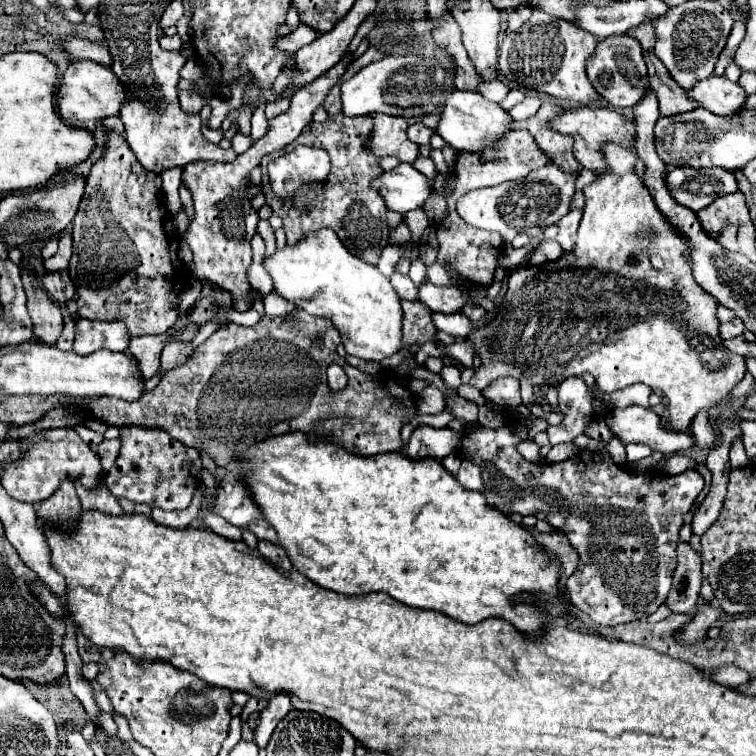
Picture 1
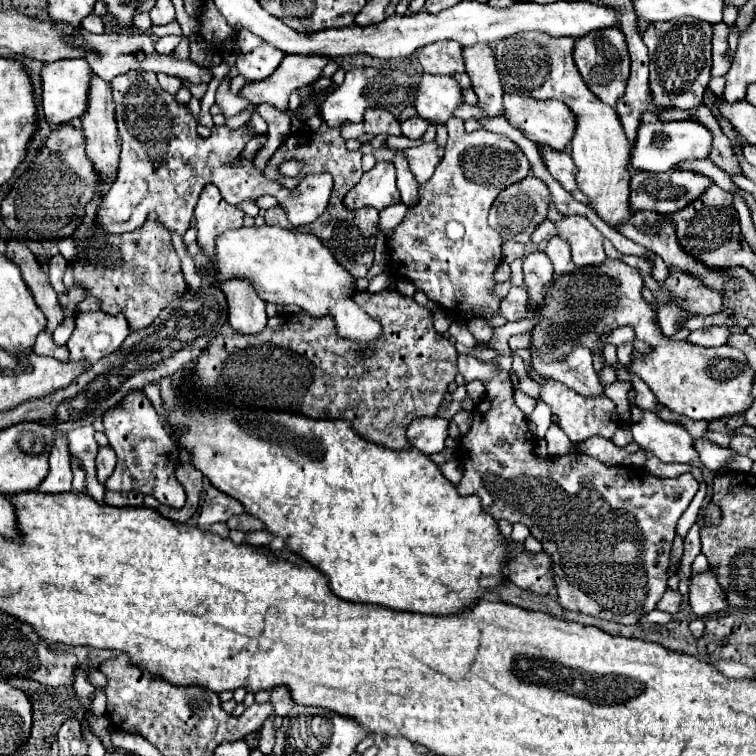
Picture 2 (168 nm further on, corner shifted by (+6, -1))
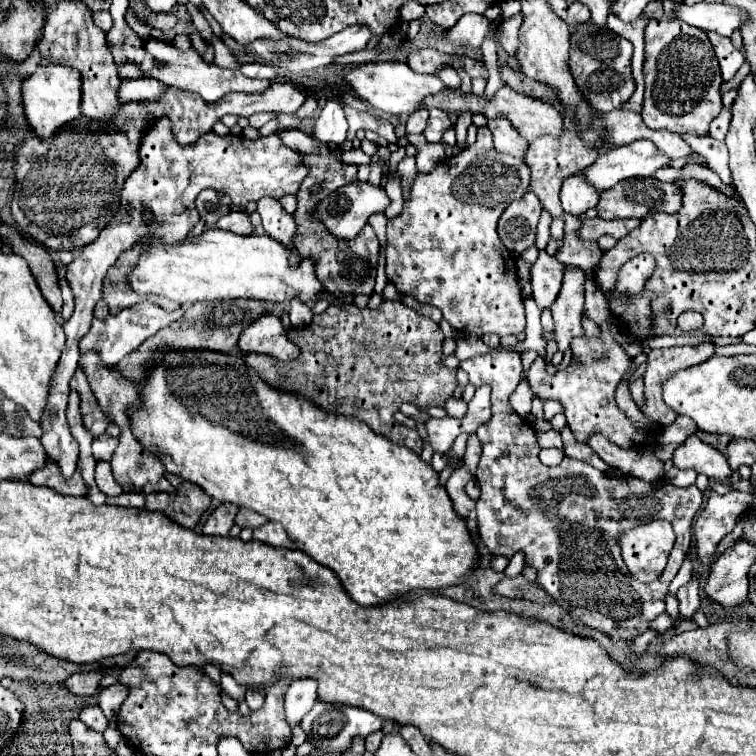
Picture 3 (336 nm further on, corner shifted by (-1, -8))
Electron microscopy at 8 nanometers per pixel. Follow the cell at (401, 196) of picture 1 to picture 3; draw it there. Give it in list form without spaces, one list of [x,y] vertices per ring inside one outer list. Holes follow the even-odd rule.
[[[355,181],[355,183],[347,183],[347,185],[339,187],[329,197],[321,199],[317,203],[313,215],[327,227],[327,231],[333,237],[337,237],[337,239],[353,239],[359,233],[359,229],[367,223],[369,215],[373,215],[375,211],[383,211],[387,205],[389,205],[389,197],[379,185],[373,187],[369,183]]]

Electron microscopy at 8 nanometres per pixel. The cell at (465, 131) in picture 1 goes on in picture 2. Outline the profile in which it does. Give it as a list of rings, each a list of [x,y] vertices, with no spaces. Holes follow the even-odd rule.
[[[424,74],[414,106],[420,118],[434,126],[444,126],[462,102],[462,88],[454,78]]]

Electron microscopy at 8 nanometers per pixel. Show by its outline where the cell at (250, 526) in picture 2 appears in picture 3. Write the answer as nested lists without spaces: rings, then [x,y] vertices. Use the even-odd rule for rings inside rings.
[[[239,507],[239,511],[237,511],[237,525],[239,525],[239,527],[257,529],[257,527],[261,527],[261,525],[267,523],[267,521],[269,521],[269,519],[267,519],[265,515],[259,515],[259,513],[255,513],[255,511],[247,509],[247,507]]]

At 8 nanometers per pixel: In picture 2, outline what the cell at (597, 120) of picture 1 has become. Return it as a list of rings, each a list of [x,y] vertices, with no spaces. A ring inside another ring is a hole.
[[[504,94],[504,108],[506,108],[506,118],[508,122],[522,130],[526,138],[530,138],[536,144],[548,144],[554,150],[562,152],[566,146],[572,142],[572,136],[576,132],[576,114],[564,106],[558,100],[534,100],[528,96],[518,96],[518,94]]]

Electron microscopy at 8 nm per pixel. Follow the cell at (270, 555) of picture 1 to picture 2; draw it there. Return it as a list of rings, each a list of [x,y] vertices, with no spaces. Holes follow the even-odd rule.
[[[250,532],[246,534],[246,544],[252,544],[252,546],[260,546],[260,548],[268,548],[270,542],[272,542],[272,534],[270,532]]]

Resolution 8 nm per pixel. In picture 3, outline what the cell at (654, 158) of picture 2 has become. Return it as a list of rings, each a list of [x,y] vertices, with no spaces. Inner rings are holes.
[[[641,139],[627,147],[617,147],[599,155],[595,163],[583,171],[583,177],[587,183],[597,187],[597,191],[605,191],[623,179],[649,177],[667,165],[669,157],[657,151],[651,141]]]

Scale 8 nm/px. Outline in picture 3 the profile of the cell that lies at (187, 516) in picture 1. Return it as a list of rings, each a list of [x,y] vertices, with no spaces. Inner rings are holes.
[[[167,473],[167,481],[175,487],[175,493],[151,493],[147,503],[153,503],[157,511],[165,513],[169,519],[177,519],[181,527],[195,527],[203,511],[211,505],[211,497],[195,483],[181,479],[179,475]]]

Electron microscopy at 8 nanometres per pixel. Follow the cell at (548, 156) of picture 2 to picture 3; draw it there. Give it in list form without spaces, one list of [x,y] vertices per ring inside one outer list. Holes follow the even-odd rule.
[[[573,175],[563,183],[561,189],[561,205],[567,215],[581,217],[587,209],[595,207],[599,201],[599,193],[595,187],[591,187],[581,175]]]

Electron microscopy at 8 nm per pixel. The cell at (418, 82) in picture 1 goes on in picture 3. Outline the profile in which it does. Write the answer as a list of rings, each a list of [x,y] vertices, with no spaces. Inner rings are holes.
[[[329,101],[317,115],[315,125],[313,125],[313,133],[311,133],[317,141],[321,143],[333,143],[339,145],[345,141],[345,113],[341,109],[339,103]]]

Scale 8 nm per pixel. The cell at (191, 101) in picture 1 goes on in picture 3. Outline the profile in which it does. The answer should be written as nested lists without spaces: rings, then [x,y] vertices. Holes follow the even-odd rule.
[[[139,77],[127,79],[119,85],[119,99],[123,101],[145,101],[157,99],[163,93],[163,83],[153,77]]]

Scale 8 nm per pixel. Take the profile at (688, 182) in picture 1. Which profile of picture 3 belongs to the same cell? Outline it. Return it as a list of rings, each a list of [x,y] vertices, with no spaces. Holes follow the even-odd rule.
[[[635,177],[625,179],[623,183],[617,183],[615,187],[603,191],[597,205],[597,215],[601,219],[623,219],[623,217],[643,219],[651,211],[677,213],[679,209],[681,209],[681,191],[675,183],[661,183],[653,177]]]

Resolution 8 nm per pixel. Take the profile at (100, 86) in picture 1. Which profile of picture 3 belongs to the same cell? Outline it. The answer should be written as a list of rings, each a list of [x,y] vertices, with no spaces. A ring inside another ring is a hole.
[[[39,65],[21,85],[23,115],[33,133],[39,137],[51,137],[61,125],[71,123],[81,113],[81,77],[71,67],[63,65]]]

